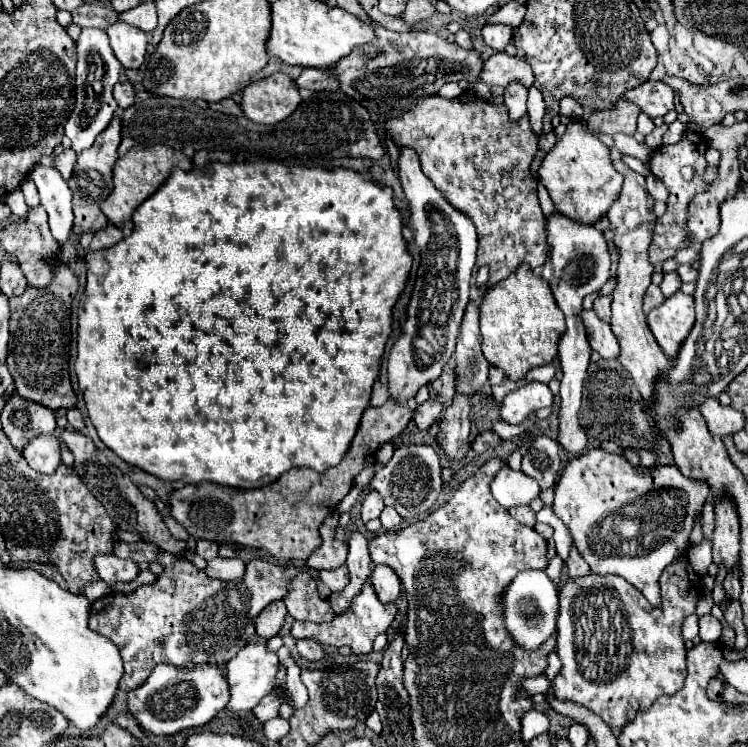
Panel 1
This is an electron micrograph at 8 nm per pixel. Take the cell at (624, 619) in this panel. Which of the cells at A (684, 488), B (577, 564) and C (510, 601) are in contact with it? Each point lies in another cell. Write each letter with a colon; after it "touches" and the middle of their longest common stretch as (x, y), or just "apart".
A: touches (637, 588)
B: touches (580, 577)
C: touches (558, 613)

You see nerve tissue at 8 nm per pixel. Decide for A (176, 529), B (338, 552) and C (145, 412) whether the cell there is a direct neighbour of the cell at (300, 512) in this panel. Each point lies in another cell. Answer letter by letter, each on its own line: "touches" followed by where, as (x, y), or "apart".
A: touches (180, 524)
B: touches (319, 535)
C: touches (286, 471)

